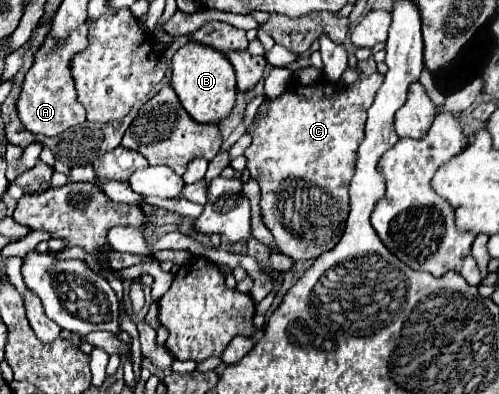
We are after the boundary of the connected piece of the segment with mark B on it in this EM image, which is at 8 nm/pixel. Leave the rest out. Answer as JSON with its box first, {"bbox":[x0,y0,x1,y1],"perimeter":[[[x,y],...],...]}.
{"bbox":[171,40,235,122],"perimeter":[[[189,40],[171,58],[171,88],[177,92],[183,108],[197,122],[221,122],[235,104],[235,70],[225,54],[211,46]]]}

